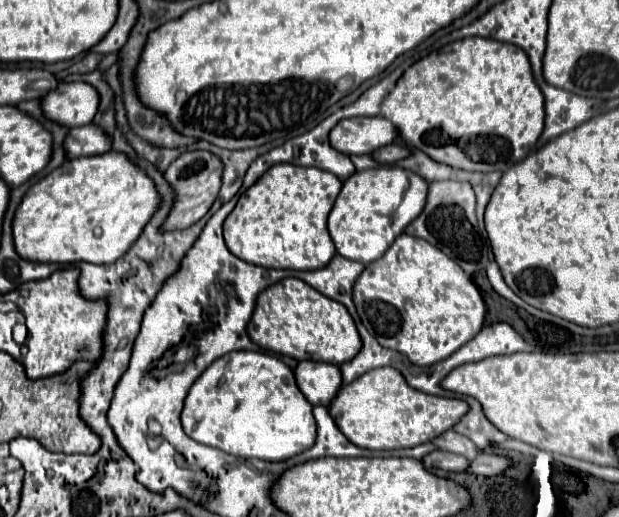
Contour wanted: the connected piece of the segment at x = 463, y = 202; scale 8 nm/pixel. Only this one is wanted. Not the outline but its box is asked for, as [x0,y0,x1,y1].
[405,181,491,275]

